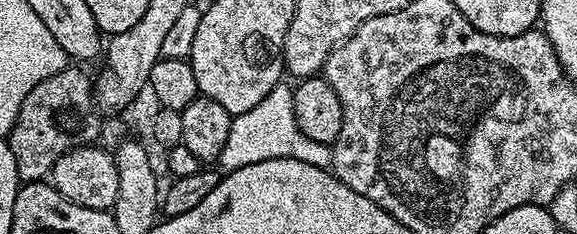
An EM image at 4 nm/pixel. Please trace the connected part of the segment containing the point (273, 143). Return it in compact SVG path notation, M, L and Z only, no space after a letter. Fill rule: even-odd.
M280 83L257 103L257 107L252 107L244 113L237 113L232 116L231 126L229 127L229 139L225 139L225 148L221 150L221 155L217 162L218 168L223 171L249 167L249 163L261 163L265 159L301 159L313 167L328 168L331 164L331 150L326 145L317 143L317 139L309 139L297 127L297 115L293 115L293 89L287 83Z

